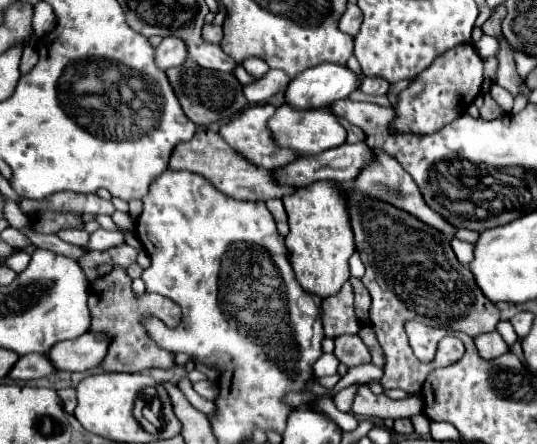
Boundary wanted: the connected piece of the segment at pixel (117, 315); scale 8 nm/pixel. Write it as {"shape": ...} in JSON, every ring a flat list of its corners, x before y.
{"shape":[[115,267,113,273,99,277,89,285,89,311,91,311,91,331,105,331,113,335,109,353,101,363,105,371,135,373,151,367,159,367,159,369,175,367,175,355,157,347,157,343,149,337,141,321,145,315,153,315,161,319,167,327,177,327,177,323,181,321,181,307,177,307,171,299,165,299,163,295,157,293,145,291,141,299,135,297,131,289,131,279,123,267]]}

